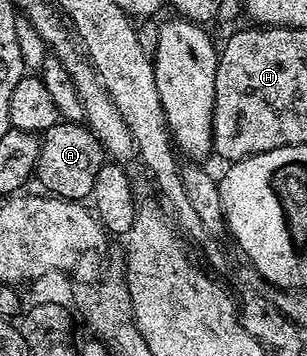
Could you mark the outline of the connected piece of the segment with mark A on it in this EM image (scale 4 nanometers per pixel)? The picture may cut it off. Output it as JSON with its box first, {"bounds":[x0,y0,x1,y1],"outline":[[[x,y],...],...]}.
{"bounds":[34,121,108,201],"outline":[[[60,121],[42,133],[41,141],[34,174],[41,188],[59,199],[82,201],[89,197],[92,185],[96,185],[96,173],[108,159],[94,132],[78,121]]]}

